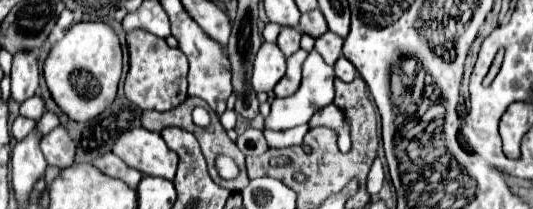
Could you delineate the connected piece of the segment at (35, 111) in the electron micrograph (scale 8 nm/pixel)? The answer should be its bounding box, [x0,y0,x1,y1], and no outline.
[19,94,45,120]

